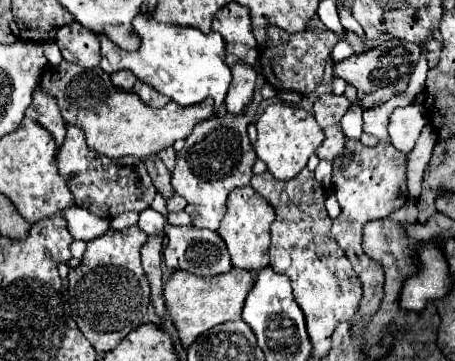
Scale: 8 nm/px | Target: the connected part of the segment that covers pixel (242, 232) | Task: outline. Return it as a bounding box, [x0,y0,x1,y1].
[218,187,274,271]

